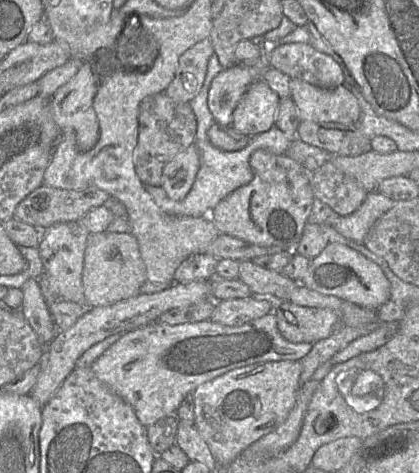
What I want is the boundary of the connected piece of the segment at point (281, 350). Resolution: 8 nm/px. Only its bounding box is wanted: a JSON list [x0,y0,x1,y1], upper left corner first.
[91,311,313,427]

